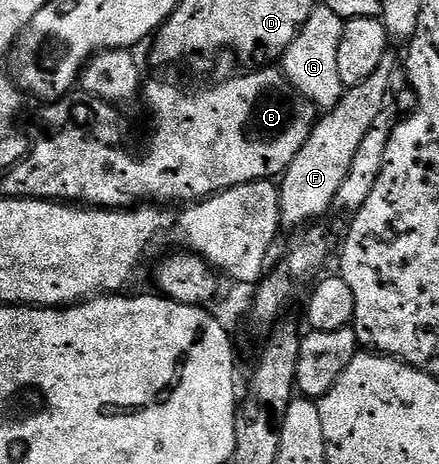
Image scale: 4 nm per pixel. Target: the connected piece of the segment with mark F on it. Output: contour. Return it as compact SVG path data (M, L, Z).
M388 51L378 62L378 70L366 78L366 82L358 82L358 86L347 89L343 98L331 110L325 111L317 119L312 128L310 138L302 150L298 150L298 158L290 162L290 166L279 177L280 189L280 222L285 229L303 229L311 225L319 216L324 216L336 202L336 195L346 182L346 174L350 174L350 162L354 162L354 153L362 138L370 130L374 118L386 110L384 104L388 100L388 91L392 88L392 75L396 72L395 51Z

